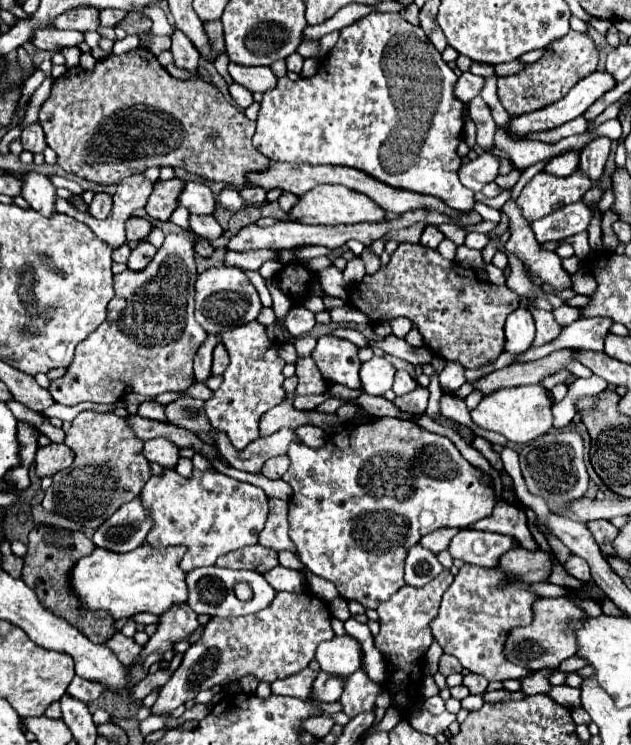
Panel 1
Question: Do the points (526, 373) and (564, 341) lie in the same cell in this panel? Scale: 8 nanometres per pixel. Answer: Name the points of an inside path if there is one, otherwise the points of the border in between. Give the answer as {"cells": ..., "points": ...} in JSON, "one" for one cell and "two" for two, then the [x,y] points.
{"cells":"two","points":[[514,363],[527,363],[530,361],[540,360],[541,358],[547,357],[549,356],[549,354],[552,354],[557,350],[575,350]]}

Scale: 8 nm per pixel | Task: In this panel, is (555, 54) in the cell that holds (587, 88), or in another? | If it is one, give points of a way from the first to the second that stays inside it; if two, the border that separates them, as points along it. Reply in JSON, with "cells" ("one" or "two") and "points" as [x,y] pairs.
{"cells":"two","points":[[511,117],[519,117],[521,112],[542,110],[545,106],[554,103],[556,99],[564,98],[579,80],[592,74],[597,69]]}

